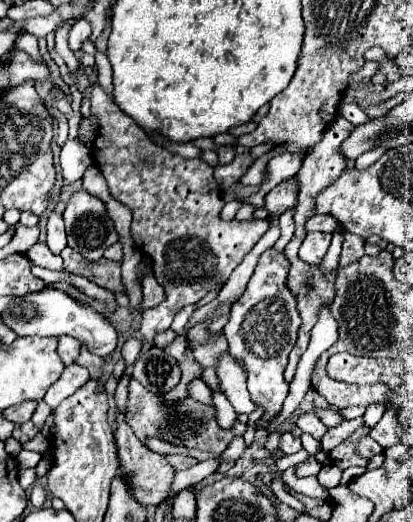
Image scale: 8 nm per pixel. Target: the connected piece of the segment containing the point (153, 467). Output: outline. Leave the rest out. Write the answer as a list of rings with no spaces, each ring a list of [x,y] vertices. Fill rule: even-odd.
[[[124,374],[120,378],[120,384],[118,384],[118,390],[116,390],[116,404],[118,404],[118,430],[116,430],[116,446],[118,446],[118,462],[120,462],[120,468],[126,472],[128,476],[128,482],[130,482],[130,492],[132,492],[132,498],[144,506],[158,506],[166,496],[168,496],[168,490],[170,490],[170,484],[172,484],[172,478],[176,474],[176,470],[164,460],[164,456],[148,450],[136,436],[134,432],[130,430],[128,422],[124,420],[124,408],[126,408],[126,378],[128,374]]]

